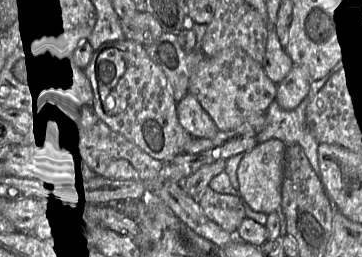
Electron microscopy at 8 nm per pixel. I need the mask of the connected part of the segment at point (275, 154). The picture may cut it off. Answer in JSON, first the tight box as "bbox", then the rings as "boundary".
{"bbox":[237,139,287,214],"boundary":[[[279,139],[257,144],[245,153],[237,172],[240,197],[256,212],[270,214],[281,210],[284,156],[287,145]]]}

